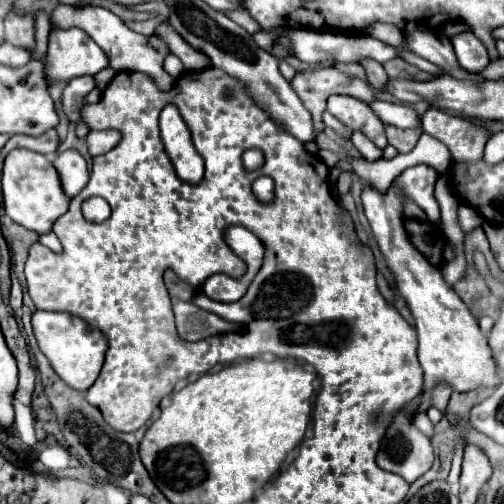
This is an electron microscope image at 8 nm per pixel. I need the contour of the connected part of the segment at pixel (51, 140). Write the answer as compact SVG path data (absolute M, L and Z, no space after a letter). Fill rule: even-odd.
M50 129L50 131L46 131L40 137L32 137L32 135L12 135L8 139L8 143L4 145L2 153L6 155L10 149L24 147L24 149L30 149L30 151L36 151L36 153L42 153L42 155L54 155L58 151L58 145L60 145L58 133L56 133L56 129Z

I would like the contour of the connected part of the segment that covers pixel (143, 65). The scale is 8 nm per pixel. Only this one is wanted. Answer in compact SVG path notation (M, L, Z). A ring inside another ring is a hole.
M58 5L56 11L52 13L52 27L56 29L70 29L70 27L78 27L82 31L86 31L94 43L104 49L104 53L110 59L110 65L114 71L140 71L146 73L160 91L170 91L170 75L164 71L164 59L172 53L168 49L168 43L158 37L140 37L140 35L132 35L132 31L128 31L128 27L122 27L122 19L114 17L110 11L102 9L102 7L70 7L70 5Z

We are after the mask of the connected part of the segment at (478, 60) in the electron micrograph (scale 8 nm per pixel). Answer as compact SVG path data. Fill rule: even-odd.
M462 33L452 39L456 57L460 59L462 67L468 67L468 71L484 71L490 63L486 47L474 37L474 33Z

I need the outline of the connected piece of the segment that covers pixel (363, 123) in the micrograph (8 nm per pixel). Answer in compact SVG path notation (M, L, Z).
M332 95L328 97L328 111L352 131L364 131L364 135L378 149L386 147L384 123L370 111L366 103L360 103L358 99L348 99L344 95Z

